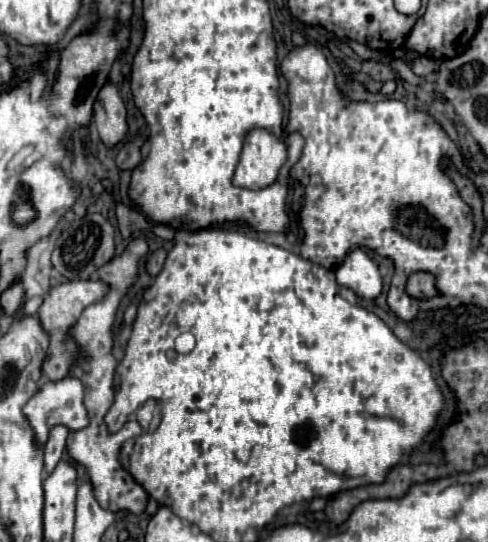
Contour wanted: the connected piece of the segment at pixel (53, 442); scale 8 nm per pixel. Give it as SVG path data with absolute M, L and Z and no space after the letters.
M56 426L50 432L50 438L44 446L44 470L46 474L50 474L56 464L62 460L64 454L64 446L66 446L66 436L68 436L68 428L66 426Z

